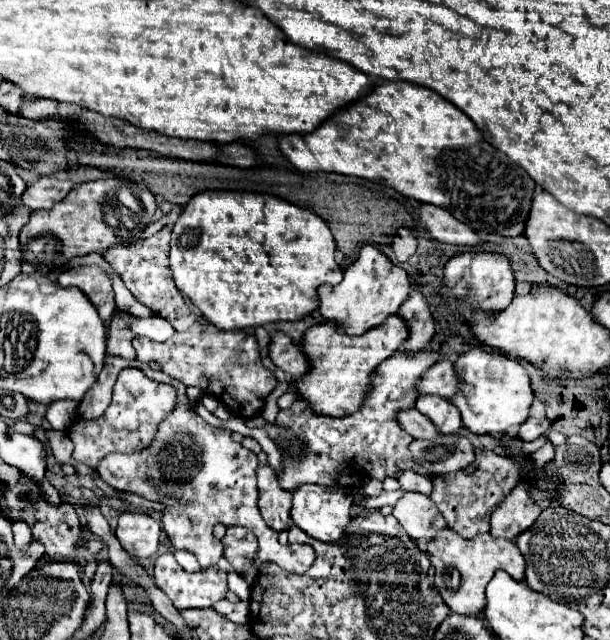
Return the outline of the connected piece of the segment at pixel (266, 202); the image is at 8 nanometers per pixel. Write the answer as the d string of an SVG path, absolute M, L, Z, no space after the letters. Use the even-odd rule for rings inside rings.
M201 191L191 197L191 201L183 207L173 231L171 231L171 251L169 251L169 265L173 271L173 279L177 289L185 293L191 303L201 311L201 315L211 321L219 329L243 329L243 327L259 327L273 321L297 321L319 307L317 287L323 283L339 283L343 277L341 267L335 263L335 241L327 223L309 209L301 209L285 199L267 193L247 193L247 191Z

